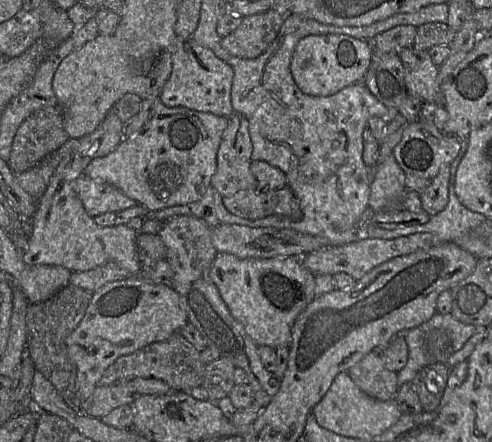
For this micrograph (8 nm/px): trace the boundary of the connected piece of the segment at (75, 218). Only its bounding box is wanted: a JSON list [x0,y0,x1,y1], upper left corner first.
[23,109,141,275]

